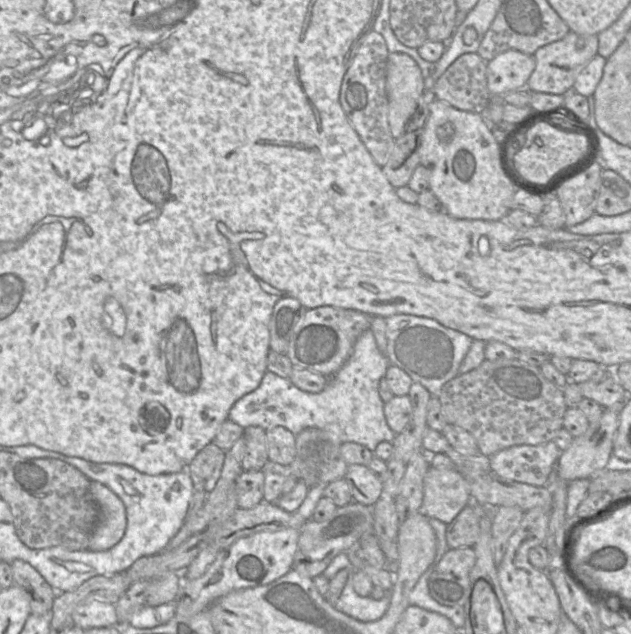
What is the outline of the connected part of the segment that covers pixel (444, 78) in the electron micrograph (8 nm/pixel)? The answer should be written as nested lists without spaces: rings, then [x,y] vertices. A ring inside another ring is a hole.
[[[478,53],[461,55],[434,83],[435,98],[459,110],[483,114],[493,97],[487,85],[487,63]]]

